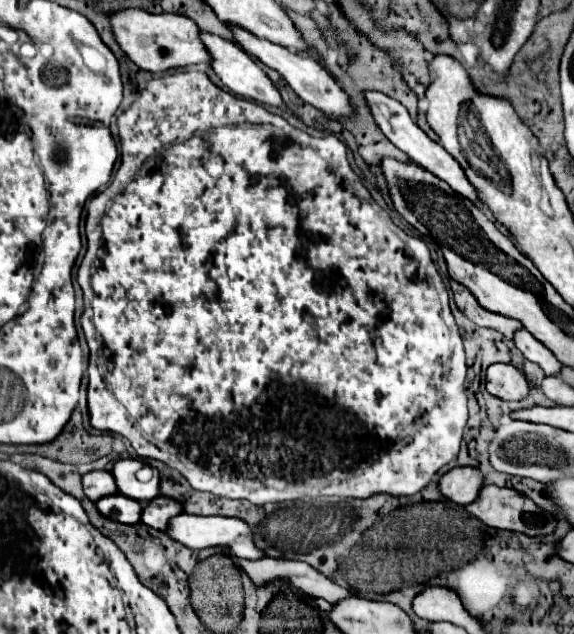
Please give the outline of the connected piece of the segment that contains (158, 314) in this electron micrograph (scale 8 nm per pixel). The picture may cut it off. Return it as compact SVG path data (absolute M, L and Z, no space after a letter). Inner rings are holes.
M186 70L186 72L176 72L176 74L164 74L164 76L160 76L160 78L154 78L154 80L150 80L150 82L148 82L148 84L146 84L146 88L144 88L144 90L142 90L142 94L140 94L140 98L138 98L138 100L136 100L136 102L134 102L134 104L132 104L132 106L130 106L130 108L128 108L128 110L126 110L126 112L122 112L122 114L120 114L120 116L118 116L118 120L116 120L116 128L118 128L118 138L120 138L120 160L122 160L122 164L120 164L120 168L118 168L118 172L116 172L116 176L114 176L114 180L112 180L112 182L110 182L110 184L108 184L108 186L106 186L106 188L100 188L100 192L98 192L98 194L96 194L96 196L94 196L94 198L92 198L92 202L90 202L90 208L88 208L88 218L86 218L86 238L88 238L88 248L86 248L86 256L84 256L84 258L82 258L82 264L80 264L80 268L78 268L78 284L80 284L80 288L82 288L82 292L84 292L84 314L82 314L82 318L80 318L80 324L82 324L82 330L84 330L84 334L86 334L86 340L88 340L88 346L90 346L90 366L88 366L88 374L90 374L90 384L88 384L88 414L90 414L90 426L92 426L92 428L96 428L96 430L102 430L102 432L114 432L114 434L122 434L122 436L124 436L124 438L128 438L128 440L130 440L130 444L132 444L132 448L134 448L134 450L136 450L136 454L138 454L138 456L140 456L140 458L152 458L152 460L160 460L160 462L164 462L164 464L166 464L166 466L170 466L170 468L174 468L174 470L178 470L178 472L180 472L180 474L182 474L182 476L184 476L184 478L186 478L186 480L188 480L188 482L190 482L190 486L192 486L192 488L194 488L194 490L202 490L202 492L210 492L210 494L216 494L216 496L224 496L224 498L244 498L244 500L248 500L248 502L252 502L252 504L256 504L256 506L264 506L264 504L266 504L266 502L286 502L286 500L298 500L298 498L304 498L304 496L306 496L306 498L318 498L318 496L340 496L340 498L370 498L370 494L372 494L372 496L374 496L374 494L388 494L388 496L412 496L412 494L416 494L416 492L420 492L420 490L422 490L422 488L426 488L426 486L428 486L428 482L430 482L430 480L432 480L432 476L434 476L434 474L436 474L436 472L438 472L438 470L440 470L440 468L442 468L442 466L446 466L446 464L448 464L448 462L450 462L450 460L454 460L454 458L456 458L456 454L458 454L458 450L460 450L460 442L462 442L462 432L464 432L464 426L466 426L466 420L468 420L468 406L466 406L466 394L464 394L464 380L466 380L466 358L464 358L464 348L462 348L462 338L460 338L460 334L458 334L458 326L456 326L456 322L454 322L454 316L452 316L452 312L450 312L450 300L448 300L448 292L446 292L446 288L444 288L444 282L442 282L442 278L440 278L440 274L438 274L438 270L436 270L436 266L434 266L434 262L432 262L432 260L430 260L430 252L428 252L428 246L426 246L426 244L422 244L422 240L420 240L420 238L412 238L412 236L406 236L406 234L404 234L404 232L402 232L402 230L400 230L400 228L398 228L398 226L396 226L396 224L394 224L394 222L392 222L392 220L390 220L390 216L388 216L388 214L386 214L386 212L384 212L384 210L382 210L382 208L380 208L380 206L378 206L378 204L376 204L376 202L374 202L374 200L372 200L372 196L370 196L370 194L368 194L368 190L366 190L366 188L364 188L364 186L362 186L362 182L360 182L360 180L358 180L358 176L356 176L356 174L354 174L354 172L352 172L352 168L350 168L350 164L348 164L348 160L346 160L346 146L344 146L344 144L342 144L342 142L340 142L340 140L338 140L338 138L336 138L336 136L332 136L332 134L330 134L330 136L326 136L326 138L312 138L312 136L308 136L308 134L306 134L306 132L302 132L302 130L296 130L296 128L292 128L292 126L290 126L290 124L288 124L288 122L286 122L286 120L284 120L284 118L280 118L280 116L276 116L276 114L272 114L272 112L268 112L268 110L266 110L266 108L262 108L262 106L260 106L260 104L256 104L256 102L252 102L252 100L246 100L246 98L240 98L240 96L236 96L236 94L230 94L230 92L228 92L228 90L222 90L222 88L218 88L218 86L214 86L214 84L212 84L212 82L210 82L210 78L208 78L208 76L206 76L206 74L204 74L204 72L196 72L196 70Z

